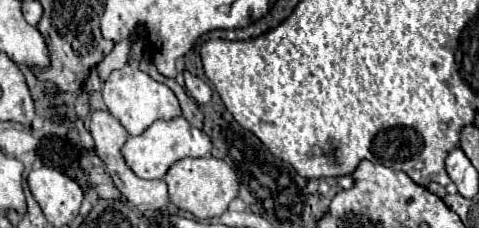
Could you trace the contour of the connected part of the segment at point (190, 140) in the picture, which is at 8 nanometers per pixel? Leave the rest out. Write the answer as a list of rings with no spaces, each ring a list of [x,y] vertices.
[[[183,115],[171,121],[155,121],[145,133],[137,137],[129,137],[123,145],[125,163],[133,169],[133,173],[141,179],[163,179],[169,167],[185,157],[207,157],[213,149],[209,135],[197,127],[193,127]]]

